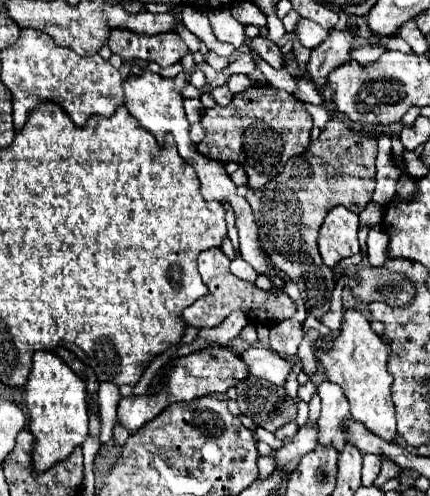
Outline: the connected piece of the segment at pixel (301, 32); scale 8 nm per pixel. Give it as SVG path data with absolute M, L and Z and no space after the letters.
M301 18L297 24L297 30L287 33L284 36L284 41L299 40L305 48L317 48L327 36L329 36L327 28L321 28L319 24L311 22L307 18Z

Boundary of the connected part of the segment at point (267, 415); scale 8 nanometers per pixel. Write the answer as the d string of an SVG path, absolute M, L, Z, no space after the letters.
M249 376L237 386L237 394L241 412L269 432L275 432L283 424L295 422L297 418L297 402L283 386Z

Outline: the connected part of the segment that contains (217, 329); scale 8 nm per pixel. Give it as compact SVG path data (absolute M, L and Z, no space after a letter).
M233 312L227 320L223 320L223 324L213 326L213 328L203 328L199 332L199 336L209 342L217 342L221 346L227 346L233 338L237 338L241 334L241 330L247 324L251 324L251 318L245 312Z

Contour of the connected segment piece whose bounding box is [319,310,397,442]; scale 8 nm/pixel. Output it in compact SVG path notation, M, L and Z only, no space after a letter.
M347 310L343 318L343 326L339 336L331 342L331 346L319 352L319 362L325 368L327 380L341 386L345 398L351 406L351 418L361 422L375 436L395 442L397 426L395 426L395 406L391 400L391 384L393 376L387 370L387 344L383 338L373 334L365 316L357 310Z

